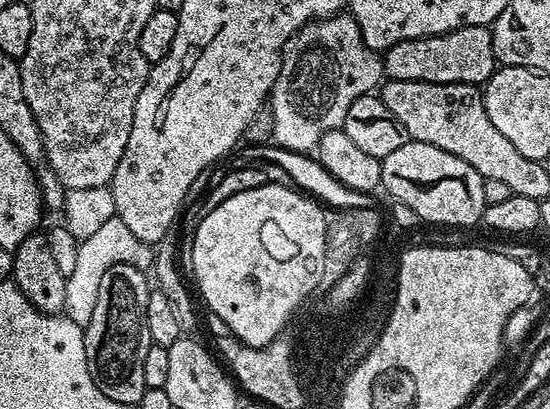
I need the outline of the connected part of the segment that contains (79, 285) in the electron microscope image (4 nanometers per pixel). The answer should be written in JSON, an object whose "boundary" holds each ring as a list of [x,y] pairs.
{"boundary":[[[114,216],[103,223],[103,227],[100,227],[99,231],[95,232],[95,235],[79,241],[77,262],[71,271],[71,275],[65,279],[64,316],[70,317],[76,325],[84,327],[91,319],[92,313],[95,312],[95,299],[99,296],[99,283],[103,283],[103,275],[107,275],[107,271],[111,271],[111,267],[115,267],[119,263],[127,263],[136,269],[152,270],[155,265],[155,249],[154,246],[148,245],[143,239],[135,239],[135,235],[128,230],[127,223],[123,223],[121,217]]]}

